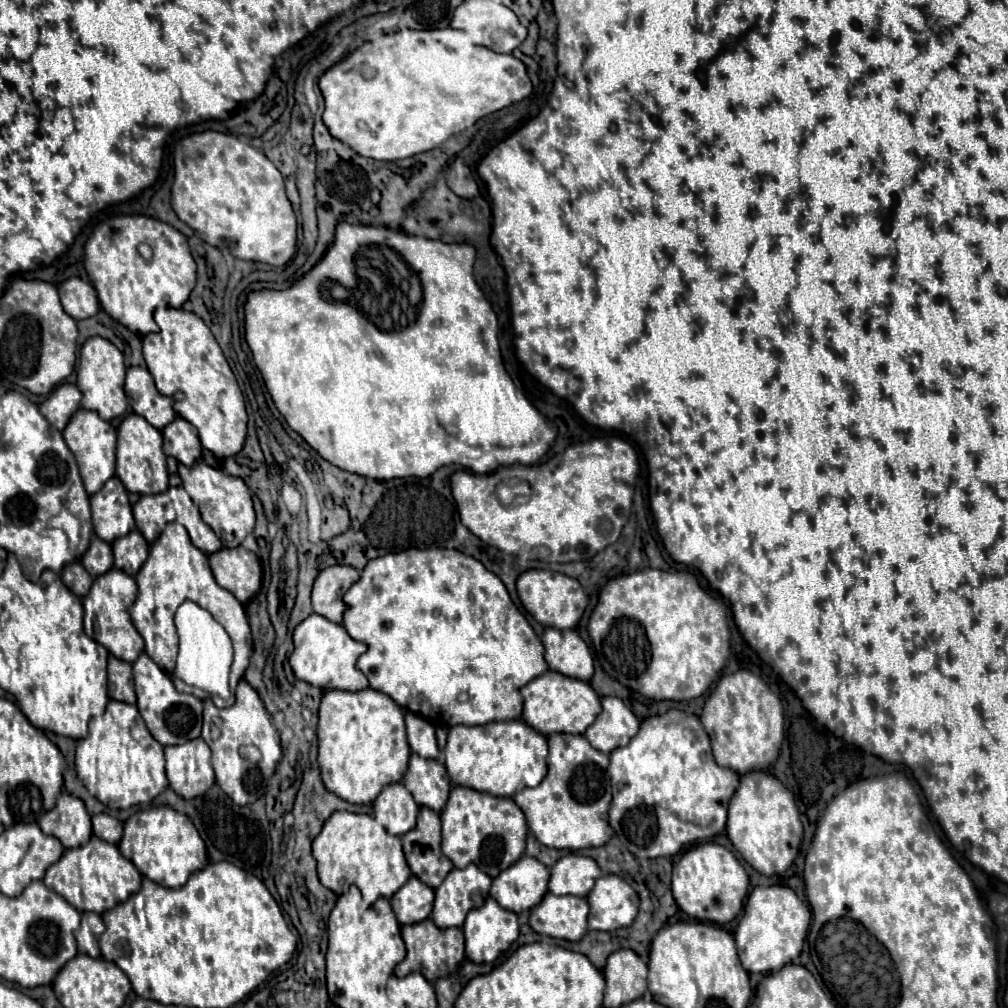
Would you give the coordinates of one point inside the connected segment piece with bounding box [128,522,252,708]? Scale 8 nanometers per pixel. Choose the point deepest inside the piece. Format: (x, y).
(176, 570)

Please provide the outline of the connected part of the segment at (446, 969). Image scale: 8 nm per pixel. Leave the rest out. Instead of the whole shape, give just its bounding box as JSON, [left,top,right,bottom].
[394,918,464,982]

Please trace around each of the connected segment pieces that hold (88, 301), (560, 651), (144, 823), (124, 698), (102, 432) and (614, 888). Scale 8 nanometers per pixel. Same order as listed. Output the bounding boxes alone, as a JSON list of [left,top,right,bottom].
[[58,276,100,320],[542,626,592,680],[118,806,208,888],[108,656,136,704],[62,408,116,494],[586,874,640,932]]

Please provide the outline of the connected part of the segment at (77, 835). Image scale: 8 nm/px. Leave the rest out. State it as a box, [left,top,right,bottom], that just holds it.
[38,792,92,848]

